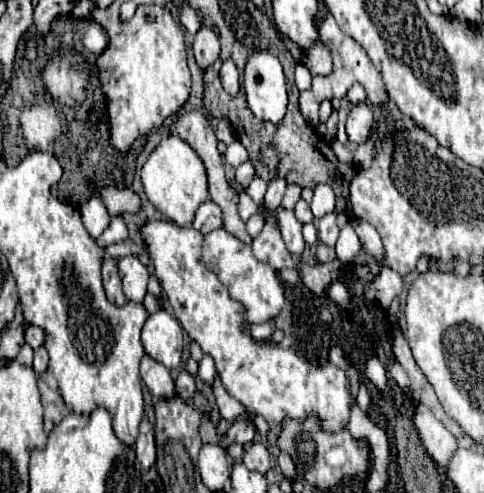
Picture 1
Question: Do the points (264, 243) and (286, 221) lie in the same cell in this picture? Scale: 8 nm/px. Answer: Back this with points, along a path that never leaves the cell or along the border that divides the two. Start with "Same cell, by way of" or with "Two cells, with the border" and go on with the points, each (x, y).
Two cells, with the border (272, 217), (274, 217), (274, 221), (276, 222), (278, 229), (280, 230), (283, 242), (285, 243), (287, 250), (289, 250), (289, 252), (296, 259)

